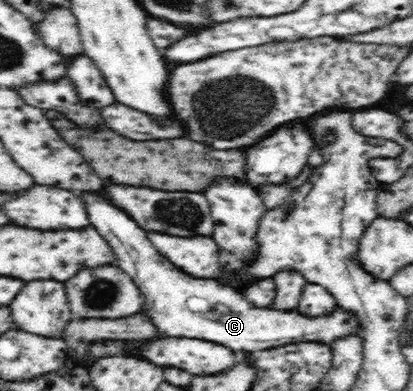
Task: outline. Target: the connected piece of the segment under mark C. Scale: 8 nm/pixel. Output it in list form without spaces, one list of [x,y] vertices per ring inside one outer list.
[[[101,190],[88,191],[85,193],[86,195],[84,195],[84,199],[86,199],[86,212],[88,212],[88,217],[90,217],[88,220],[90,220],[90,223],[94,225],[94,229],[98,229],[98,233],[102,235],[103,239],[106,239],[107,244],[110,245],[110,248],[114,251],[116,265],[119,268],[122,268],[122,270],[124,270],[134,280],[136,286],[140,288],[142,298],[144,298],[144,304],[142,305],[142,311],[140,312],[144,312],[146,316],[150,316],[150,318],[152,318],[152,322],[158,326],[158,335],[156,335],[156,337],[152,337],[152,340],[165,337],[203,339],[209,342],[214,341],[214,343],[220,343],[220,345],[228,347],[228,349],[231,349],[237,353],[240,351],[248,351],[249,353],[253,353],[270,349],[270,347],[280,347],[280,345],[286,345],[288,343],[300,343],[302,341],[314,341],[330,344],[336,341],[336,339],[342,339],[346,337],[346,335],[354,335],[354,333],[361,331],[361,323],[358,316],[353,311],[342,308],[342,306],[338,306],[331,314],[316,317],[306,317],[306,315],[302,315],[302,313],[298,313],[298,311],[290,311],[290,313],[288,313],[288,311],[278,311],[278,309],[260,309],[260,307],[252,307],[252,305],[246,301],[246,297],[244,297],[242,293],[238,293],[236,289],[232,289],[232,287],[228,287],[228,285],[218,283],[217,278],[196,278],[174,266],[170,260],[166,259],[164,255],[154,249],[154,245],[152,245],[152,243],[150,243],[150,239],[146,237],[146,231],[142,231],[142,229],[136,225],[136,221],[130,219],[130,215],[128,215],[122,208],[116,207],[113,203],[110,203],[109,199],[105,198],[105,195],[100,195]]]

